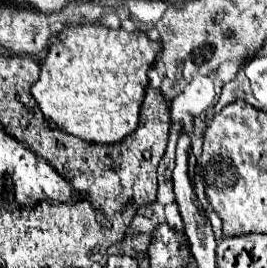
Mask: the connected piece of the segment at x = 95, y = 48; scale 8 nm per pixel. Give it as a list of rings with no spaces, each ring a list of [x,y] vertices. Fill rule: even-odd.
[[[102,24],[66,26],[50,44],[32,94],[50,126],[86,142],[116,144],[138,128],[148,70],[160,48],[160,40],[150,40],[140,30],[110,30]]]

